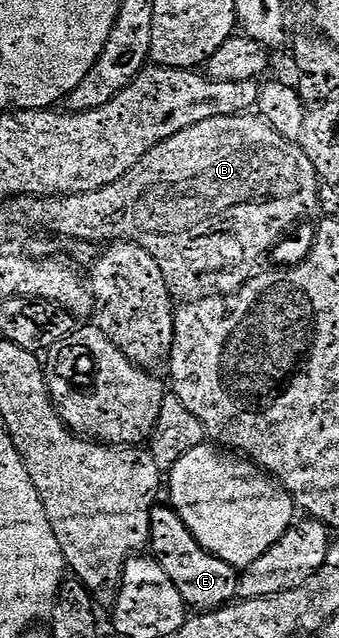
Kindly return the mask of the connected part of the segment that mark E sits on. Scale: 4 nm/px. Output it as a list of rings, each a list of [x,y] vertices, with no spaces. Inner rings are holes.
[[[155,506],[150,512],[149,555],[172,578],[172,586],[180,590],[180,598],[191,609],[213,610],[221,608],[238,596],[239,569],[228,566],[220,558],[216,558],[200,542],[192,538],[188,526],[169,506]]]

